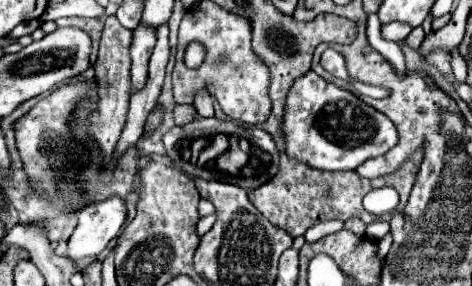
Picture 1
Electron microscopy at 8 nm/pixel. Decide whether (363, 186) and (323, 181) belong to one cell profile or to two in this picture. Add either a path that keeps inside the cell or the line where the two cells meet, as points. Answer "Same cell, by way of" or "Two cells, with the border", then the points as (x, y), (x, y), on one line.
Same cell, by way of (343, 181)

